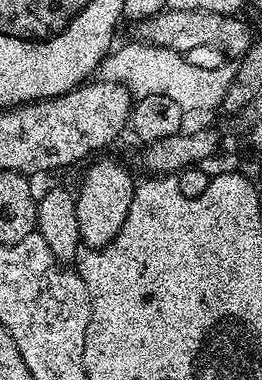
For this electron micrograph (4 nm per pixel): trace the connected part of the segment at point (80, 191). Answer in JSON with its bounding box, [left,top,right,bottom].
[76,159,136,248]

